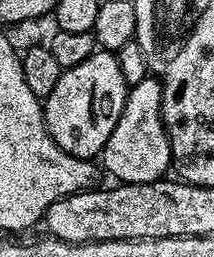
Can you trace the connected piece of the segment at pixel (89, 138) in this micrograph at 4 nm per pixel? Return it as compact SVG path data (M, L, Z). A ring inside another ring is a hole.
M96 50L80 66L65 69L60 82L56 82L56 90L48 94L42 109L48 134L60 150L81 160L94 160L108 142L108 134L116 130L116 122L120 122L127 91L117 55Z

